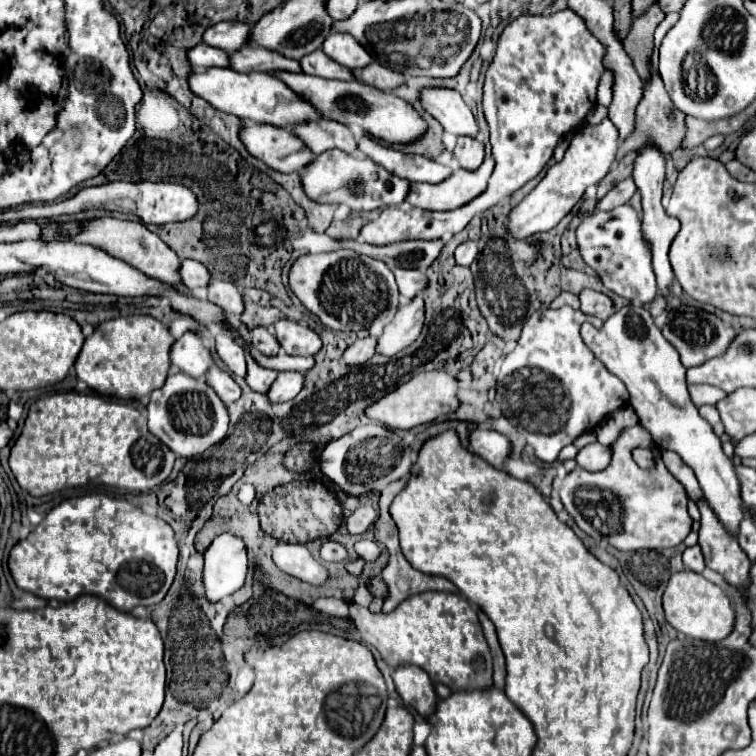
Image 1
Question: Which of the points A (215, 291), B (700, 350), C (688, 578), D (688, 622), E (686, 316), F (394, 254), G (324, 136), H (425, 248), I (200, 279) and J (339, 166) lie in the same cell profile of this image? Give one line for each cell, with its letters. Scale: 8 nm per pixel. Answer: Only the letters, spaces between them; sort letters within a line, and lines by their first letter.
A
B E
C D
F H
G
I
J

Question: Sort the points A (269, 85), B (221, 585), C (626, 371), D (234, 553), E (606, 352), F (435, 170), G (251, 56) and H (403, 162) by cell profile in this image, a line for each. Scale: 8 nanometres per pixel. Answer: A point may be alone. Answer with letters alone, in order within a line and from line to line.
A
B D
C E
F H
G

